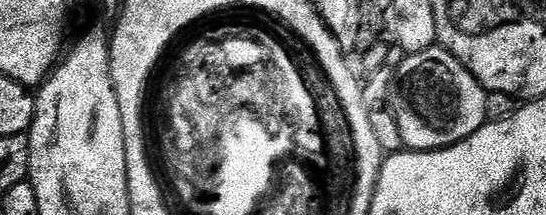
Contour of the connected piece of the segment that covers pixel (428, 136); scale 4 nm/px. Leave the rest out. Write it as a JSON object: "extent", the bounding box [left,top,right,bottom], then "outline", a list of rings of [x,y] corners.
{"extent":[389,44,488,152],"outline":[[[435,44],[424,52],[407,54],[401,59],[398,71],[395,69],[390,84],[389,101],[392,103],[394,122],[398,126],[403,147],[410,152],[443,150],[446,146],[455,146],[466,138],[472,137],[481,126],[486,125],[486,95],[488,93],[476,79],[456,60],[456,56]]]}

